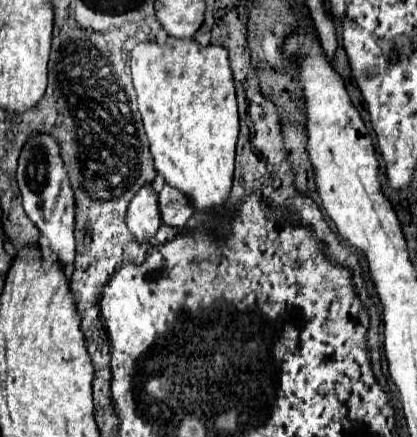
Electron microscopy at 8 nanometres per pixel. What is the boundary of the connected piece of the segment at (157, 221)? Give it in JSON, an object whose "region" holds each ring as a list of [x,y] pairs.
{"region":[[[145,184],[133,196],[125,222],[139,242],[147,242],[149,238],[155,236],[155,232],[161,226],[161,212],[159,212],[159,198],[153,192],[151,184]]]}

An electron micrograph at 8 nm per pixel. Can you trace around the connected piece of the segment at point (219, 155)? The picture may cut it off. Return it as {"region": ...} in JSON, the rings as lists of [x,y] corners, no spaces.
{"region":[[[173,36],[165,44],[143,40],[131,50],[131,70],[157,172],[169,186],[187,194],[197,210],[221,206],[231,192],[239,136],[227,48],[213,44],[203,48],[193,38]]]}

